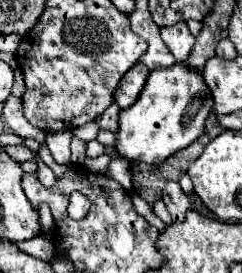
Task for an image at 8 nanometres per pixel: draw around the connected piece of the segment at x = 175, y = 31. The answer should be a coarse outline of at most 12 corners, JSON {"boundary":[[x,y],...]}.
{"boundary":[[185,22],[163,26],[161,38],[177,62],[189,58],[195,36]]}

